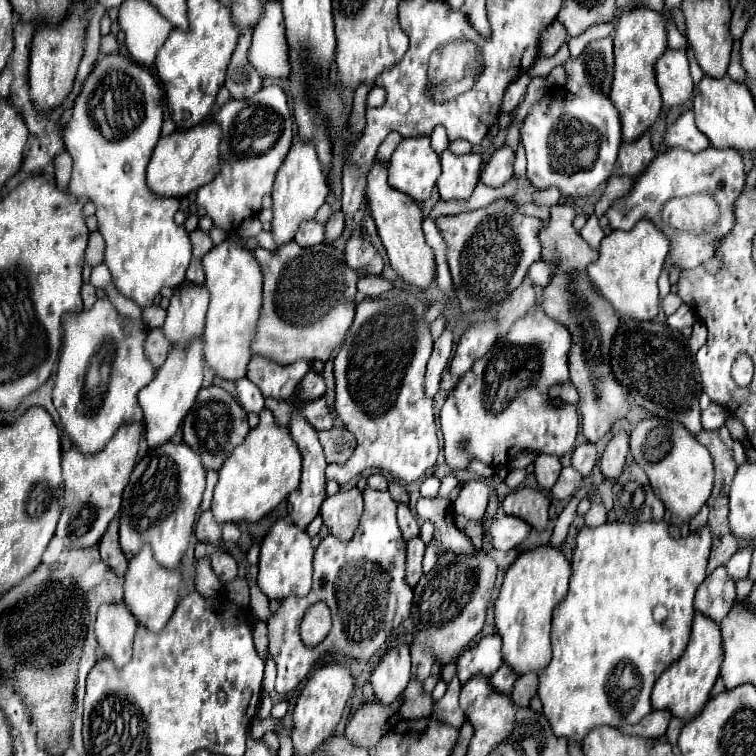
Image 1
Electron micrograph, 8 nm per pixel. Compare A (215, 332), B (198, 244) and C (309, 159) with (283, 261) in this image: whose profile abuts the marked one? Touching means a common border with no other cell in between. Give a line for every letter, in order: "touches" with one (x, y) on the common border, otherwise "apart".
A: touches (261, 300)
B: apart
C: touches (285, 243)

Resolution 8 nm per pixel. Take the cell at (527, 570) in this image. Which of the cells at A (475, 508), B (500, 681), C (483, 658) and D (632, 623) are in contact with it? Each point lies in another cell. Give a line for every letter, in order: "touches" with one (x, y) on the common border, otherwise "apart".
A: apart
B: touches (511, 668)
C: touches (501, 646)
D: touches (552, 617)

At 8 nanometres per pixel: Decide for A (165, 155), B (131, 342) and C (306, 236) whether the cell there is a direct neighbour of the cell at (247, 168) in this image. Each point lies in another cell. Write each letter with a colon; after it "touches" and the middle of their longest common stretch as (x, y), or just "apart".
A: touches (218, 152)
B: apart
C: apart

